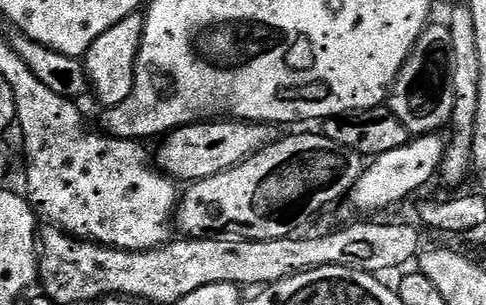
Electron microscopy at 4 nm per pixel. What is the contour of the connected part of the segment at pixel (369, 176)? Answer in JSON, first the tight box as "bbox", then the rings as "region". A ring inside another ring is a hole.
{"bbox":[349,135,445,208],"region":[[[442,135],[417,136],[389,154],[374,157],[364,167],[361,178],[351,190],[349,203],[355,208],[387,208],[390,204],[399,204],[419,192],[434,176],[440,175],[443,166],[443,149],[445,140]]]}

